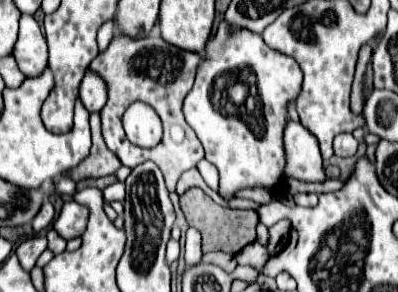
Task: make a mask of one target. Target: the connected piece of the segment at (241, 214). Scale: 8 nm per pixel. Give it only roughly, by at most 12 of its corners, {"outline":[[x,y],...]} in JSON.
{"outline":[[202,189],[180,197],[202,251],[236,251],[238,233],[256,233],[256,211],[222,207]]}

